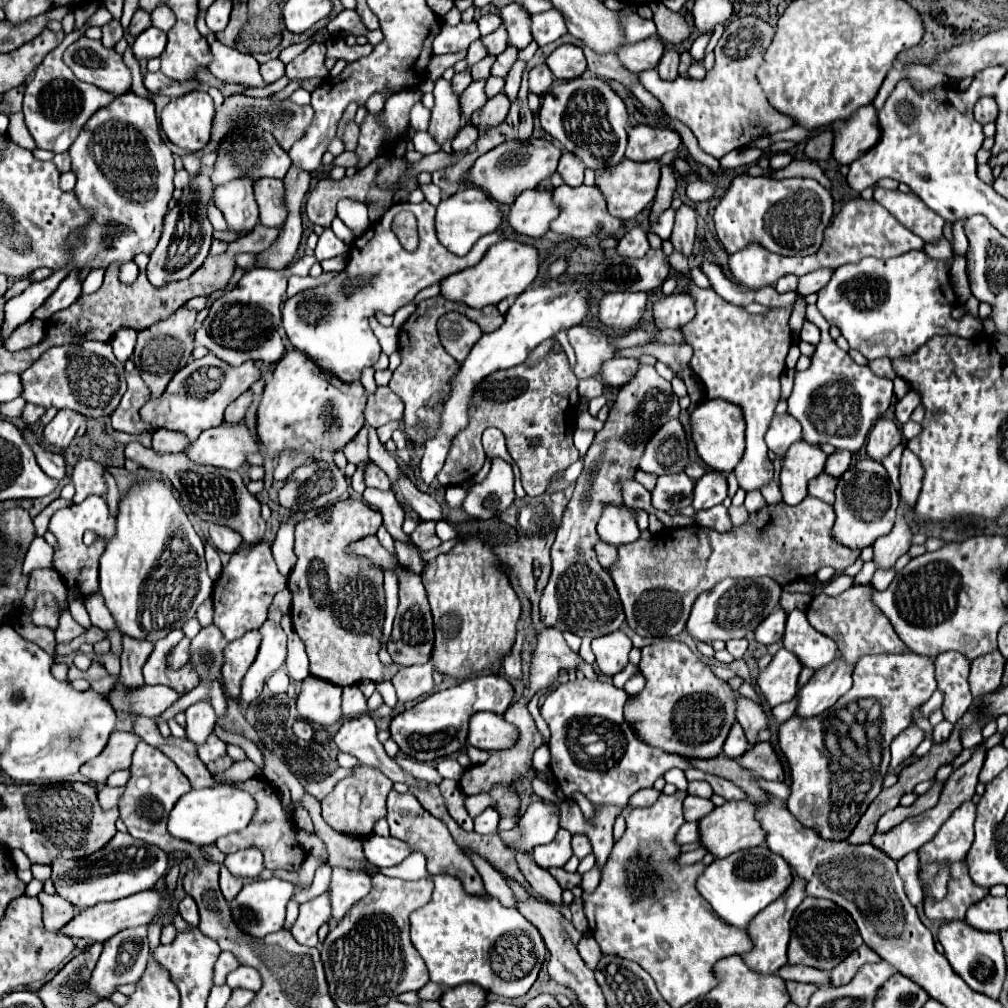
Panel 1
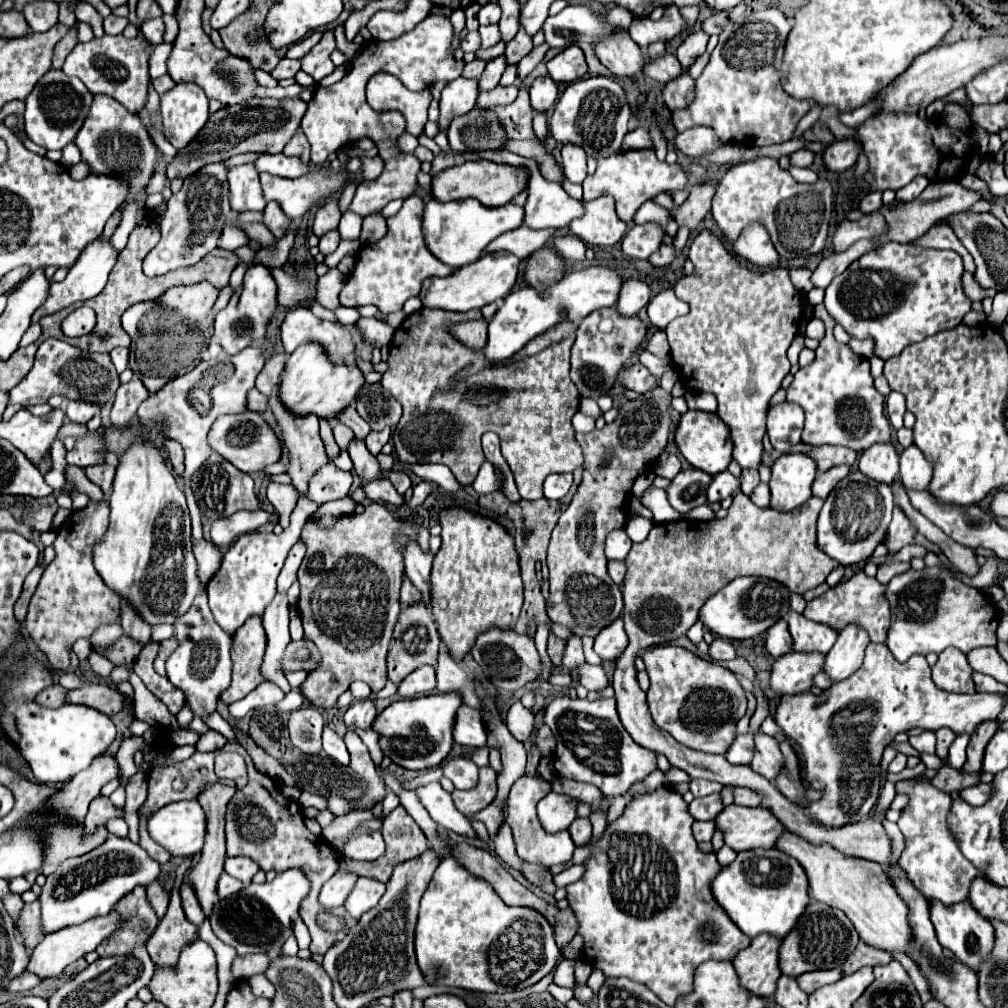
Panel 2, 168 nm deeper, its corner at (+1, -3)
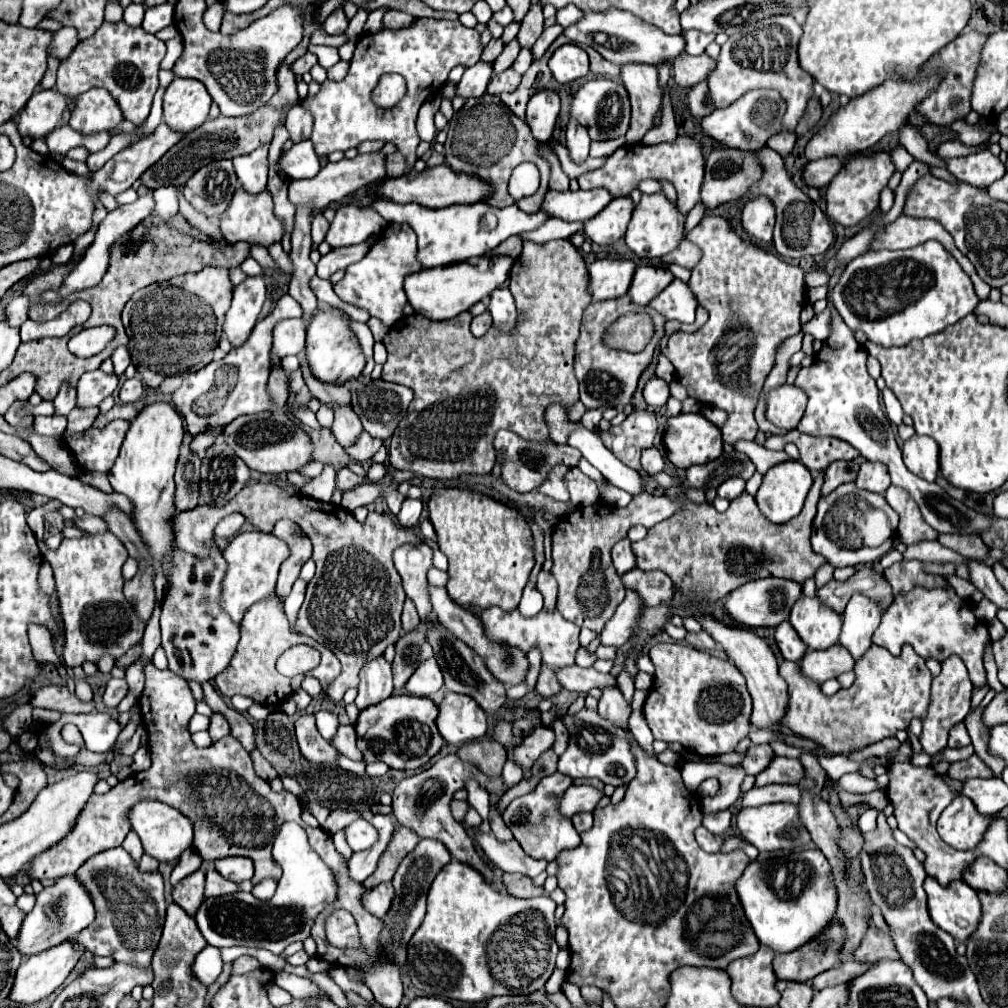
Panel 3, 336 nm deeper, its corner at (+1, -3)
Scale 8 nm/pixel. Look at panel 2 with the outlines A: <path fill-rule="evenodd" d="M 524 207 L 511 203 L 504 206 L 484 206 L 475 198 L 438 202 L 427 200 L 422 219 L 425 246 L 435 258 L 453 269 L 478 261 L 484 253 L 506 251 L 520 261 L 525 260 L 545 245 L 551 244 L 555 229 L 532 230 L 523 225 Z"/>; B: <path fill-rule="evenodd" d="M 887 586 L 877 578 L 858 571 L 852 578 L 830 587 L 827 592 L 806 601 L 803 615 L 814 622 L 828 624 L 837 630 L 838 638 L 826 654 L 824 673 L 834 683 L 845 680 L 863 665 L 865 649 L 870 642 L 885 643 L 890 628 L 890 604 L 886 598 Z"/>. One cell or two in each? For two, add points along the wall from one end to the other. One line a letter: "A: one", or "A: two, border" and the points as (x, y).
A: two, border (522, 225), (501, 233), (486, 247), (485, 251)
B: two, border (838, 633), (847, 624), (857, 623), (868, 634), (871, 641)

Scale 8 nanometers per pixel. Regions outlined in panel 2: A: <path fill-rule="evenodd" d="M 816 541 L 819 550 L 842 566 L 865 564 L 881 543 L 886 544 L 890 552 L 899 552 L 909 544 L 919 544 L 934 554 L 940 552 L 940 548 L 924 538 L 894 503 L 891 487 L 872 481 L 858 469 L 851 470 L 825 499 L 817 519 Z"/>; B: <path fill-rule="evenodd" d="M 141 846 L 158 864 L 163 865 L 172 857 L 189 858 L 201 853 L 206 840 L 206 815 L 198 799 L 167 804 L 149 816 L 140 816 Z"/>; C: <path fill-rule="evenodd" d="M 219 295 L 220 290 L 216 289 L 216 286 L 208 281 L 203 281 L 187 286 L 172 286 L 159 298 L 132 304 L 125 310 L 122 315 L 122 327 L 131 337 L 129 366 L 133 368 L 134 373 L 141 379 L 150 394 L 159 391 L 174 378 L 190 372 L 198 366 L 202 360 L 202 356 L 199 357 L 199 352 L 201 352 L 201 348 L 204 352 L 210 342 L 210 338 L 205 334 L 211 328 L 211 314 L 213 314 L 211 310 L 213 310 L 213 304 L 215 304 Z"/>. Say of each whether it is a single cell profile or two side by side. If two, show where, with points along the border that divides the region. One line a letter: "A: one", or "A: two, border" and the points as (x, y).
A: two, border (895, 504), (884, 535), (884, 542)
B: two, border (148, 816), (146, 819), (147, 832), (172, 856)
C: one

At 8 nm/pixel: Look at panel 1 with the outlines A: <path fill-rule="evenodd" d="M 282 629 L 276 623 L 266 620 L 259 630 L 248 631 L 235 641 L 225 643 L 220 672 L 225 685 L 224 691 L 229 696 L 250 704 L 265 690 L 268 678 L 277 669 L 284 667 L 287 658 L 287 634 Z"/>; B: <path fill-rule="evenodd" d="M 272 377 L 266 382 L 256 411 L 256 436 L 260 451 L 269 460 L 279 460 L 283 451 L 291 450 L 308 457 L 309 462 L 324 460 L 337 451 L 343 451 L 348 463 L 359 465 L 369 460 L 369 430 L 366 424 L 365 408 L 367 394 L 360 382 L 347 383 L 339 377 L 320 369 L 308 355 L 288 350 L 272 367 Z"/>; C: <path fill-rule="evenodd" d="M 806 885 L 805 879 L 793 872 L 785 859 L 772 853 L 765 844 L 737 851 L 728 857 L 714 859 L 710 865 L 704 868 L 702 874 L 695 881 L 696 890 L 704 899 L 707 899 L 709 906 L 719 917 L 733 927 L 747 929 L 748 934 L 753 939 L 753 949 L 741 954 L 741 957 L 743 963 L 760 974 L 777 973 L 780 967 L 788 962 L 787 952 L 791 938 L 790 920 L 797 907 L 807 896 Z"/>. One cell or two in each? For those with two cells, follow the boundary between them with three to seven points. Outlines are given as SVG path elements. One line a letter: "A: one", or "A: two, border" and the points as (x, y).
A: two, border (259, 630), (260, 641), (258, 649), (254, 659), (241, 678), (239, 697)
B: two, border (365, 423), (343, 447), (343, 450)
C: two, border (793, 872), (791, 883), (787, 889), (761, 910), (747, 924), (747, 928)

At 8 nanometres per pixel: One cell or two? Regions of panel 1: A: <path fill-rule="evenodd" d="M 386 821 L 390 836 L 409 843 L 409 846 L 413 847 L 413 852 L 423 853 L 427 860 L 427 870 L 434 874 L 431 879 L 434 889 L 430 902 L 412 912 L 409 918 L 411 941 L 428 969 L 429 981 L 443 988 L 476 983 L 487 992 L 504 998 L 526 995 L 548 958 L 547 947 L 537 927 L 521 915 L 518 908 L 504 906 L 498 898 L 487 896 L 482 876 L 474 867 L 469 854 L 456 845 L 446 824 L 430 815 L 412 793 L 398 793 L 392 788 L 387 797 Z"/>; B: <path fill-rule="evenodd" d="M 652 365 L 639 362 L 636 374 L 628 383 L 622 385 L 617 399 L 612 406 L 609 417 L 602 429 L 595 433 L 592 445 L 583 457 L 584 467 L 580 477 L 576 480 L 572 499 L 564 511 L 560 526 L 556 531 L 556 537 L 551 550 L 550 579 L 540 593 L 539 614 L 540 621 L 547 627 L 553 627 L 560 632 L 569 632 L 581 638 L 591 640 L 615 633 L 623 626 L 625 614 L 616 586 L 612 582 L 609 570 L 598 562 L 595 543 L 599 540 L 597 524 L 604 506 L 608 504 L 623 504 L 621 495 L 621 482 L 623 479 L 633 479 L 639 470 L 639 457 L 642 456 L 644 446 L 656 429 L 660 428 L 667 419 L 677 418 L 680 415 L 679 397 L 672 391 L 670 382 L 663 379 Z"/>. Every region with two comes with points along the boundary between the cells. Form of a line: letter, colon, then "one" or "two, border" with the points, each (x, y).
A: two, border (434, 874), (450, 874), (460, 882), (461, 887), (467, 893), (486, 896)
B: one

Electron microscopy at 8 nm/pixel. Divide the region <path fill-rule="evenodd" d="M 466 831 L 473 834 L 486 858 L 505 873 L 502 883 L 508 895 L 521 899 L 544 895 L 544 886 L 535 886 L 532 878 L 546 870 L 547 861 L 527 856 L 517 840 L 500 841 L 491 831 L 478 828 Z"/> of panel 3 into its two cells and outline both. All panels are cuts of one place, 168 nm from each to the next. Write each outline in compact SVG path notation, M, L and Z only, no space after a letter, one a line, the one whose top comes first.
M468 827L466 831L473 834L474 842L481 846L486 858L504 873L521 873L532 879L546 870L548 862L527 856L517 840L500 841L491 831L478 828Z
M505 873L502 877L508 895L521 899L544 895L544 886L535 886L532 879L521 873Z

